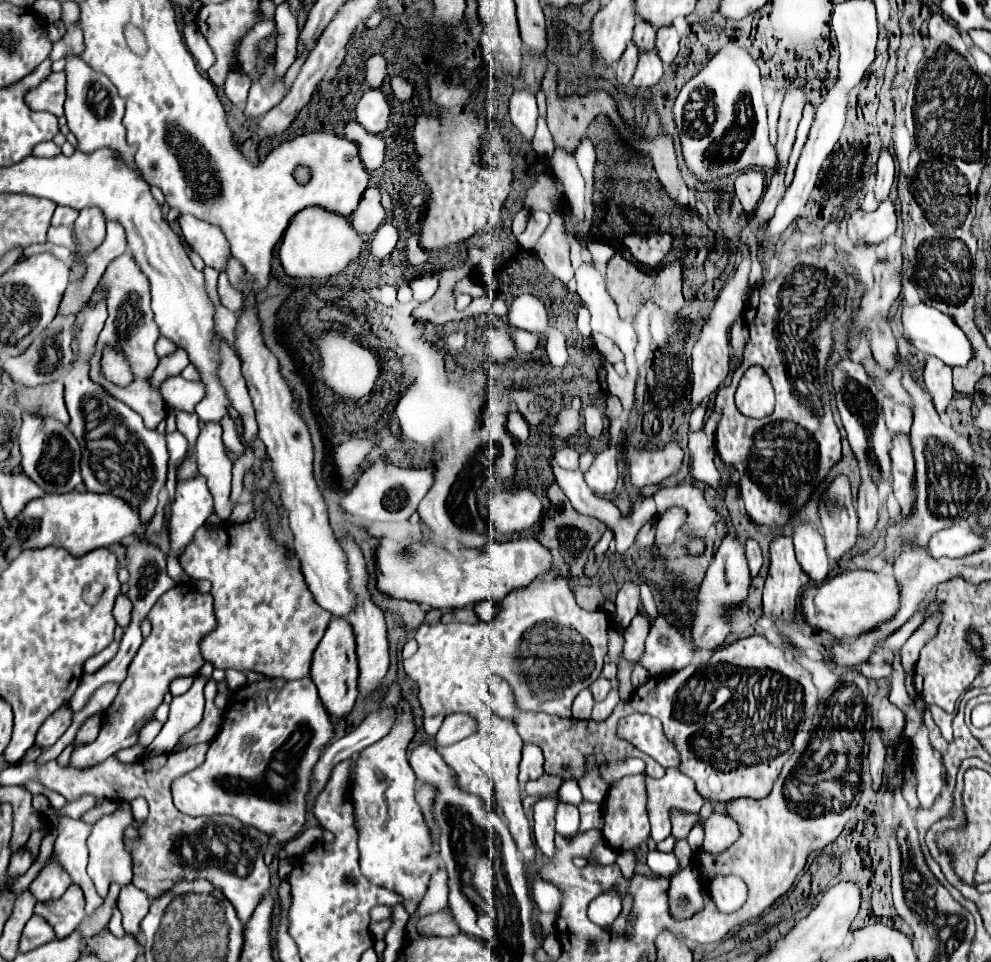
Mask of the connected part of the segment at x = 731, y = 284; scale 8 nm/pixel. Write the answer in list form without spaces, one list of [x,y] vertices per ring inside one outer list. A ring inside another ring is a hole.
[[[746,256],[742,260],[742,264],[738,266],[736,274],[720,290],[716,306],[714,306],[708,322],[704,324],[704,328],[700,332],[700,340],[694,346],[694,352],[692,352],[692,402],[694,404],[702,402],[704,398],[710,398],[710,394],[718,390],[718,386],[722,384],[722,380],[730,372],[730,334],[728,334],[728,330],[732,328],[734,320],[744,310],[742,296],[748,288],[748,274],[750,274],[750,258]]]

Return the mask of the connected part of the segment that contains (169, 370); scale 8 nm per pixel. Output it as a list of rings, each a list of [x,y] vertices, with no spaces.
[[[176,348],[172,354],[168,354],[166,358],[160,358],[160,362],[157,368],[150,378],[152,384],[160,384],[162,380],[166,380],[168,374],[174,374],[174,372],[182,372],[184,368],[188,366],[188,356],[184,350]]]

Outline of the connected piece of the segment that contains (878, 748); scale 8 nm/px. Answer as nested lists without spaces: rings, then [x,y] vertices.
[[[874,726],[872,738],[870,738],[870,750],[868,750],[868,762],[870,762],[870,774],[872,774],[872,778],[874,778],[874,788],[882,786],[884,758],[886,758],[886,744],[882,742],[880,728]]]

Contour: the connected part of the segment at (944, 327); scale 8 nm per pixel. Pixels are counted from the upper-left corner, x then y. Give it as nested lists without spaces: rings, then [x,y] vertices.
[[[926,304],[904,306],[902,326],[904,326],[904,336],[910,340],[910,344],[926,356],[936,356],[948,366],[964,366],[972,358],[972,348],[966,334],[956,326],[956,322],[950,316],[942,314],[936,308],[930,308]]]

